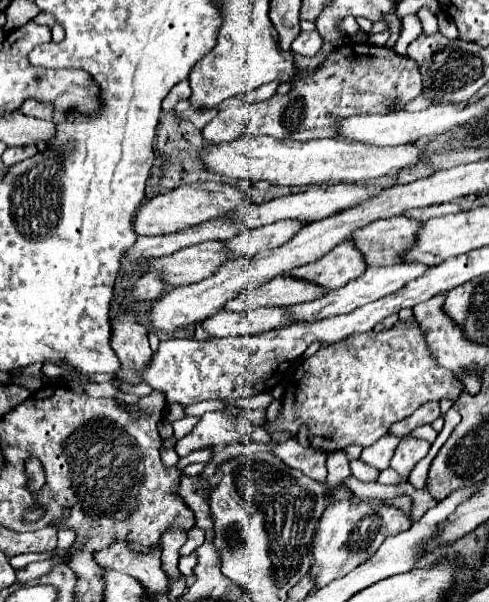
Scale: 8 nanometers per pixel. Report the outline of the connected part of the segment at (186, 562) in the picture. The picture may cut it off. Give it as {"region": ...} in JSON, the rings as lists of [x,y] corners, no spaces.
{"region":[[[192,552],[192,554],[188,554],[188,556],[182,556],[180,558],[180,562],[178,562],[178,568],[180,568],[180,572],[184,574],[184,576],[192,576],[192,570],[194,570],[194,566],[196,566],[196,552]]]}

